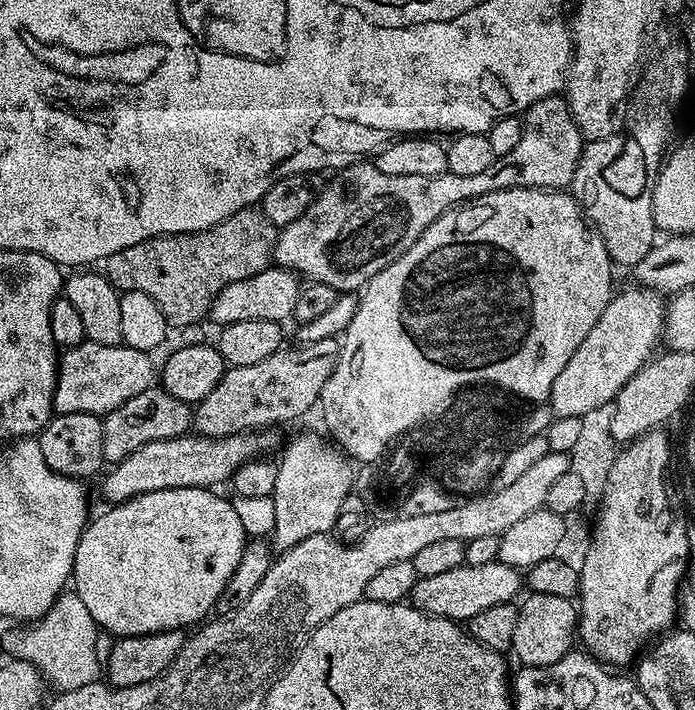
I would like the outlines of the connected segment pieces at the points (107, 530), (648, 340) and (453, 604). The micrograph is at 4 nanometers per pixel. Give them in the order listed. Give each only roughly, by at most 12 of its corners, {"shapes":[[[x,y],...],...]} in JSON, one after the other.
{"shapes":[[[154,490],[89,523],[70,580],[116,638],[188,630],[246,543],[229,497]],[[617,291],[546,401],[588,418],[653,359],[661,293]],[[497,559],[419,577],[410,603],[466,622],[521,595]]]}

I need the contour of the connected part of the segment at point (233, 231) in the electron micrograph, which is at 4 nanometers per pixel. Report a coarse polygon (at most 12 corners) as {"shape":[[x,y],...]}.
{"shape":[[258,206],[201,232],[155,236],[103,261],[173,329],[273,263]]}

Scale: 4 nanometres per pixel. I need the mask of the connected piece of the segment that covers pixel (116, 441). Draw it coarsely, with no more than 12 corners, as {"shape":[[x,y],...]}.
{"shape":[[159,386],[107,413],[102,450],[113,465],[185,435],[194,412]]}

